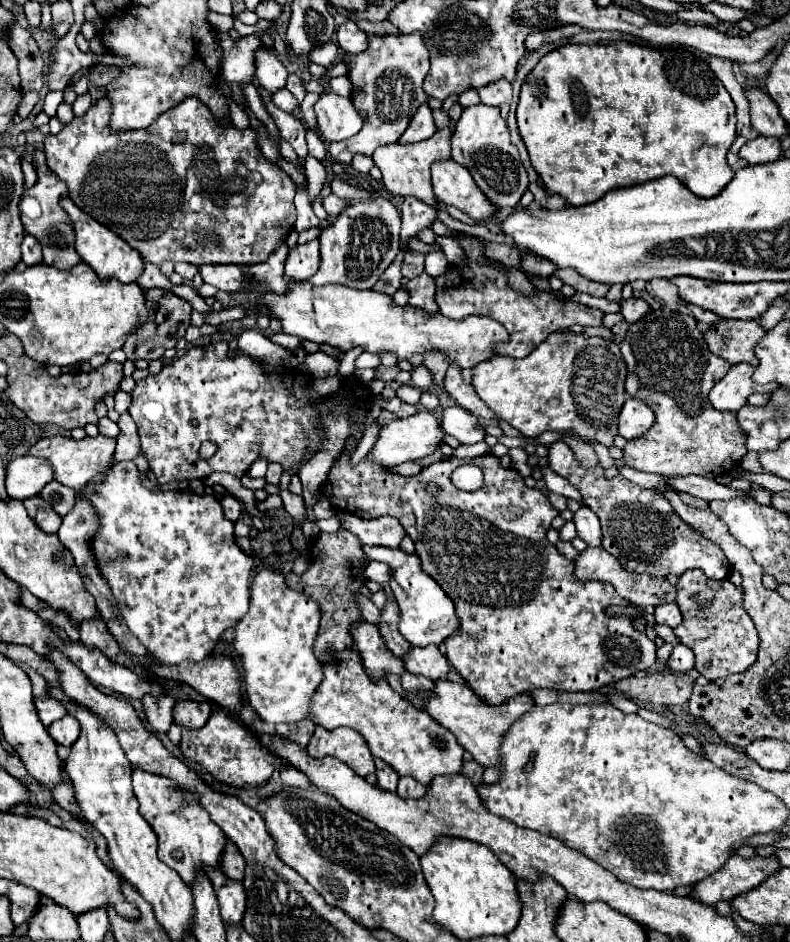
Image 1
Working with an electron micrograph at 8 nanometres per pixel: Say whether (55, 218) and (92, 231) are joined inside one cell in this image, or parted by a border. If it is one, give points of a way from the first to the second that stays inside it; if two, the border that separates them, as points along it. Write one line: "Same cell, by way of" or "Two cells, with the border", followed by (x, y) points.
Two cells, with the border (68, 195), (63, 195), (59, 203), (72, 223), (75, 249), (82, 260)

